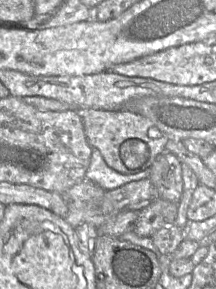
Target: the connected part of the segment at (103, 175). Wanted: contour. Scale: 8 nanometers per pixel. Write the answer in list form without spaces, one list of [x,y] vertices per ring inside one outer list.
[[[92,148],[90,165],[85,178],[99,185],[104,190],[113,190],[126,183],[149,178],[151,167],[135,174],[121,174],[110,168],[97,148]]]

